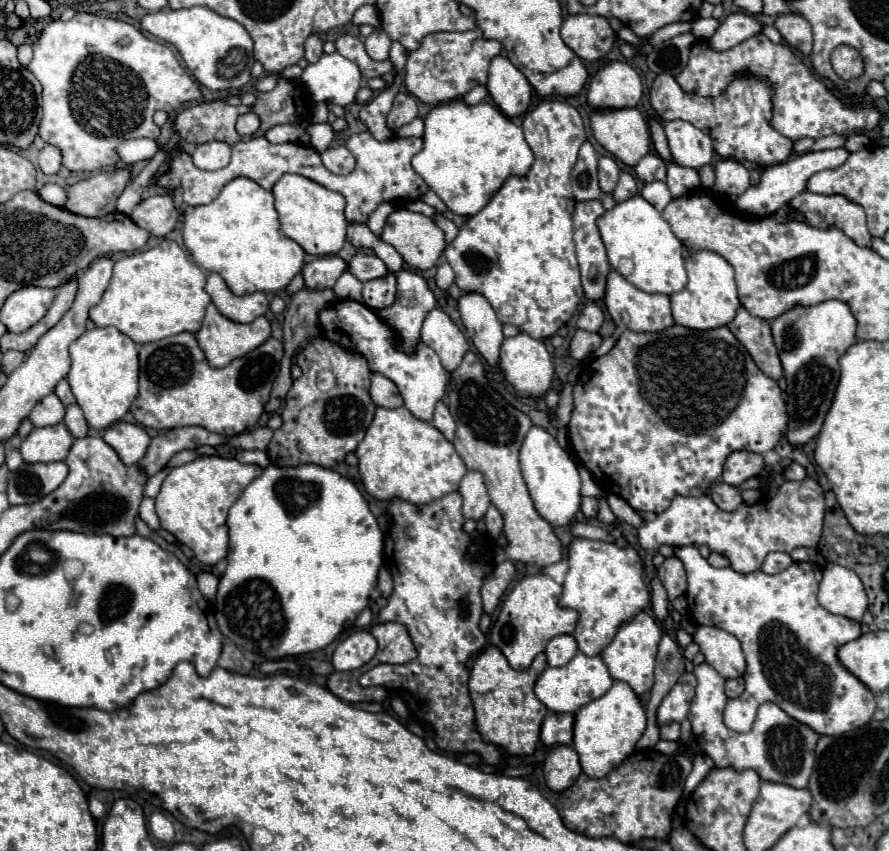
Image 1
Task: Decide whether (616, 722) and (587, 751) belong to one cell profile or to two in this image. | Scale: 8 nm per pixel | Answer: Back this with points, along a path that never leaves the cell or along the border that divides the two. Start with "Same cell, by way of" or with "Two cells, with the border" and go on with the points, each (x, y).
Same cell, by way of (602, 735)

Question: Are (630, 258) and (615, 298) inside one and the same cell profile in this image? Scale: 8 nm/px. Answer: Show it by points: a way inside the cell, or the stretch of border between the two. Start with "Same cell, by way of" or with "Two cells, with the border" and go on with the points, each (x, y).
Two cells, with the border (612, 270), (620, 273), (626, 281), (632, 283), (634, 287), (644, 291), (644, 293), (670, 296)

